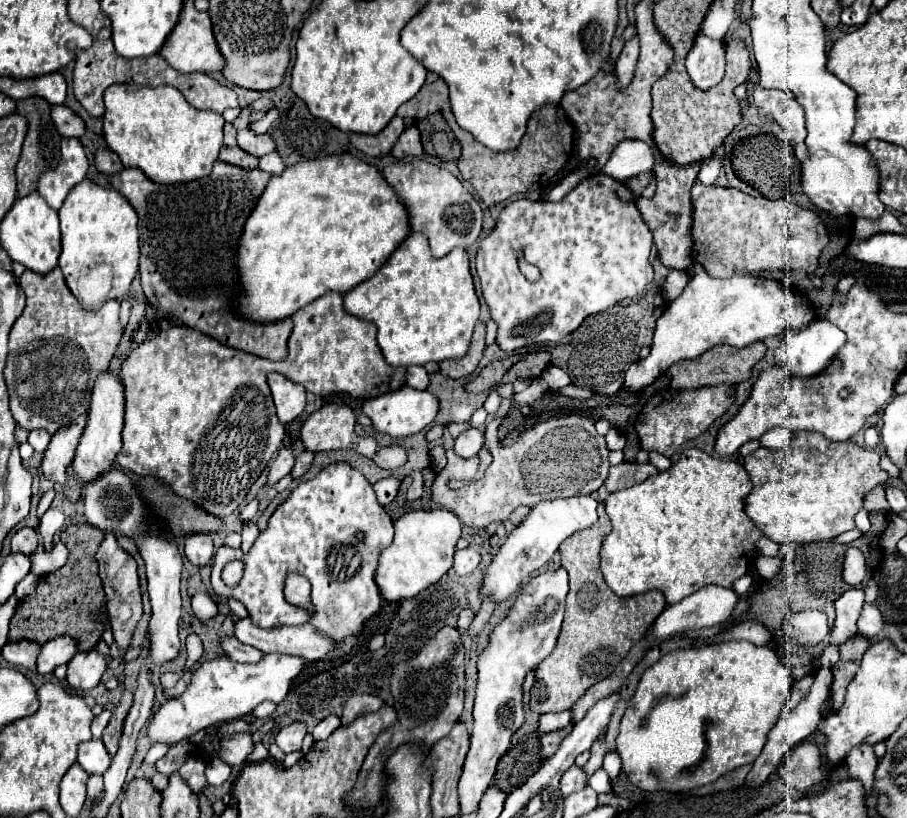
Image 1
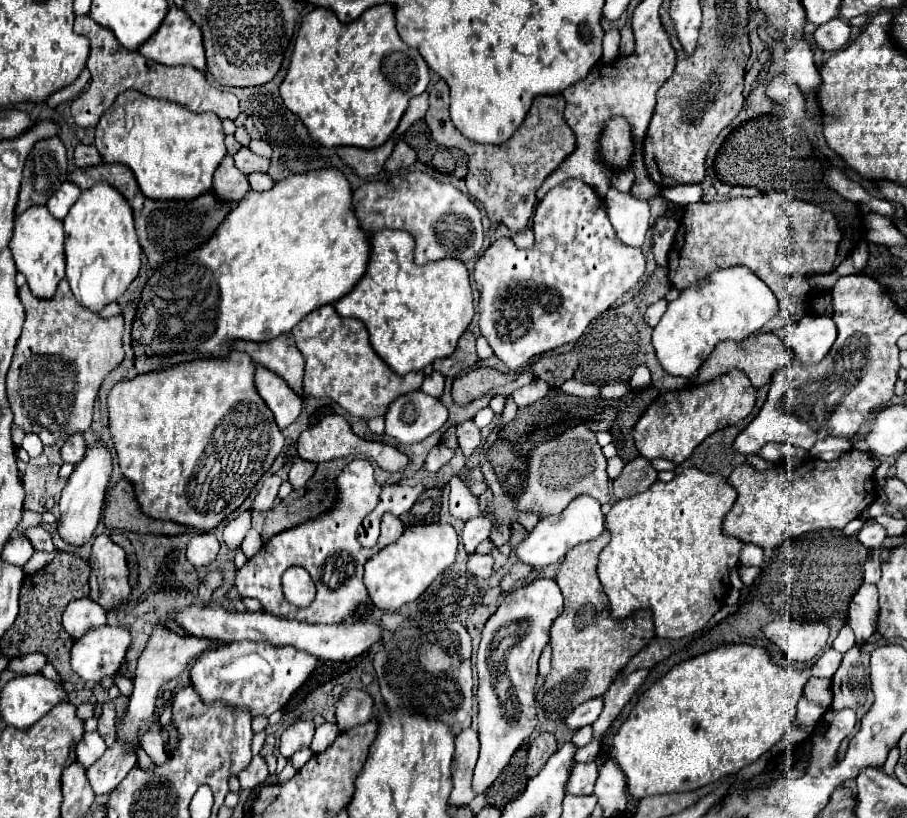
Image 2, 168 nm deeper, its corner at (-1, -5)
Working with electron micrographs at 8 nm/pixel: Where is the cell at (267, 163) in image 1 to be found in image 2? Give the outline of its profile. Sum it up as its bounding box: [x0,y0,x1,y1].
[249,173,273,191]

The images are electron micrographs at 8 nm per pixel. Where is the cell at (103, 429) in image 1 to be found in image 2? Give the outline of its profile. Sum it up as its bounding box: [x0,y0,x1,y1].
[59,437,113,547]

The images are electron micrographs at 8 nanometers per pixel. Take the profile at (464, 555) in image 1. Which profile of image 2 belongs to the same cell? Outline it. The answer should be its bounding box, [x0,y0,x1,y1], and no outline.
[467,553,493,577]

